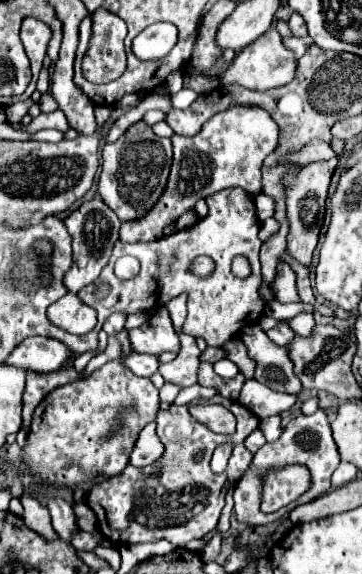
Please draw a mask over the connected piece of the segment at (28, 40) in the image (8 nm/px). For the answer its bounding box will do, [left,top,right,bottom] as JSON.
[21,18,51,92]

